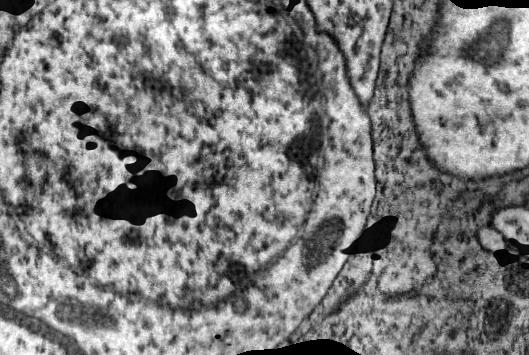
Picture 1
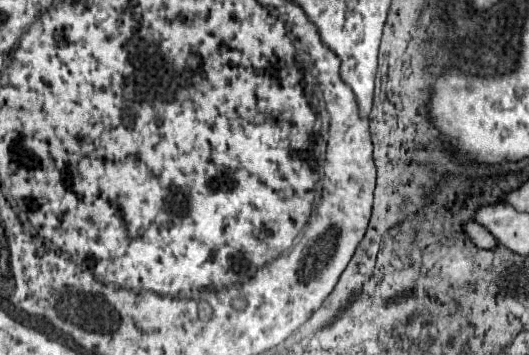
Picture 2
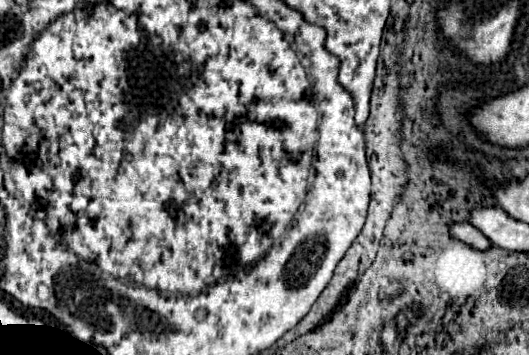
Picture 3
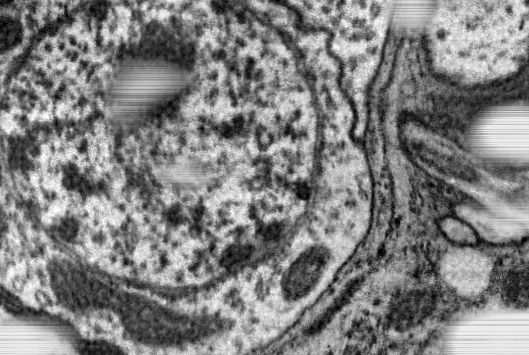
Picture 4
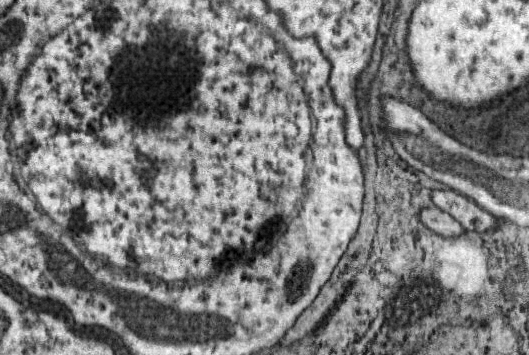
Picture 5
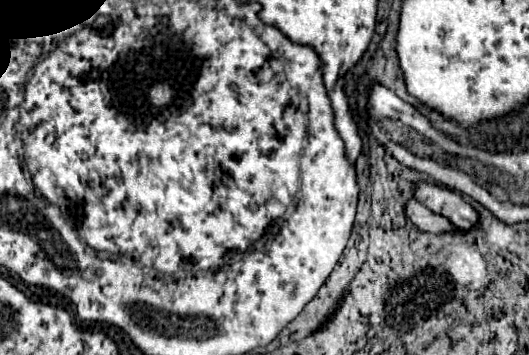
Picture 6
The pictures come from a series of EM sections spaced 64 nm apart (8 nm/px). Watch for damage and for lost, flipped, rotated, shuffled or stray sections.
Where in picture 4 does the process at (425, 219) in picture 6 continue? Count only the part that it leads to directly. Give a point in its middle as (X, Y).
(455, 231)

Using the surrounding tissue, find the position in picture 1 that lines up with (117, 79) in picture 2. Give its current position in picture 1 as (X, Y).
(116, 76)

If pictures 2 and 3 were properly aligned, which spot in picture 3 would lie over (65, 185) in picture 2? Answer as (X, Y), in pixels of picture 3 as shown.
(68, 184)

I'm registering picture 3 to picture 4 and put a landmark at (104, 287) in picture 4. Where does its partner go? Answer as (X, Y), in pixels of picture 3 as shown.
(101, 280)

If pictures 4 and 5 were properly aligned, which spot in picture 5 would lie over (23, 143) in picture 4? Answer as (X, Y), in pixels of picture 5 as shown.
(30, 150)

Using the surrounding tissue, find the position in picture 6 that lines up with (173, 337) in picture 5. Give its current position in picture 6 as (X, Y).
(166, 336)

